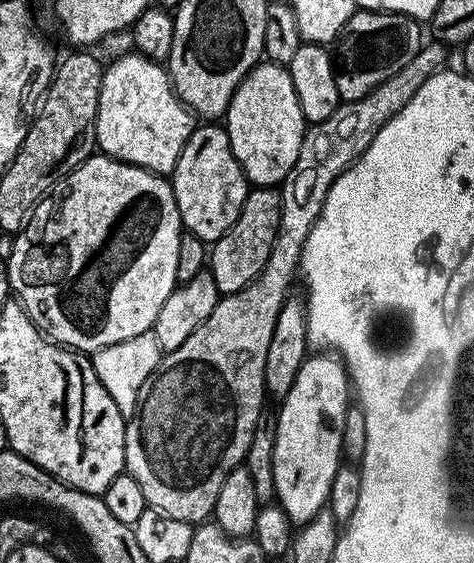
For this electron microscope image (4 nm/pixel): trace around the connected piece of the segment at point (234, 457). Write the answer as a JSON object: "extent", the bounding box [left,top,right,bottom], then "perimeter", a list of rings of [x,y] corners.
{"extent":[124,39,449,523],"perimeter":[[[435,39],[429,40],[429,42],[429,45],[428,42],[421,44],[418,55],[414,55],[414,59],[410,59],[410,63],[406,63],[406,67],[402,67],[402,71],[394,71],[394,75],[390,75],[390,79],[378,83],[378,87],[374,87],[374,91],[370,91],[365,97],[357,101],[341,103],[334,111],[334,115],[330,115],[330,119],[326,119],[320,125],[308,125],[305,128],[302,147],[298,147],[298,159],[280,189],[280,202],[282,203],[280,230],[274,239],[274,247],[272,248],[270,259],[266,259],[266,267],[262,267],[260,274],[249,285],[242,287],[242,291],[223,294],[219,303],[214,307],[214,311],[210,311],[210,319],[206,319],[206,323],[202,323],[202,327],[198,327],[198,331],[194,331],[194,335],[190,335],[190,339],[186,339],[186,343],[182,343],[182,347],[178,347],[169,353],[164,353],[160,358],[160,366],[150,375],[150,379],[146,379],[146,383],[142,383],[142,391],[138,391],[138,407],[134,411],[134,415],[127,418],[124,426],[124,468],[130,476],[138,479],[138,487],[142,487],[142,495],[146,499],[148,508],[156,509],[170,519],[182,519],[193,523],[204,523],[212,517],[212,508],[216,506],[218,491],[222,491],[222,483],[226,483],[226,475],[230,475],[230,471],[234,471],[247,458],[250,439],[254,435],[254,427],[260,422],[261,413],[265,412],[264,376],[266,375],[266,353],[270,351],[270,339],[274,336],[274,323],[278,323],[278,311],[282,311],[284,301],[290,296],[291,289],[288,288],[291,287],[292,280],[295,277],[297,280],[300,256],[304,250],[304,244],[318,219],[318,215],[322,211],[322,207],[326,203],[326,195],[330,191],[334,179],[338,179],[338,175],[345,173],[363,155],[366,147],[370,147],[370,143],[374,143],[374,135],[378,135],[378,131],[382,131],[382,127],[386,127],[386,123],[390,123],[390,119],[394,119],[394,115],[398,115],[398,111],[402,111],[402,107],[406,107],[406,103],[410,103],[410,99],[414,99],[414,94],[418,91],[418,87],[422,87],[422,83],[426,83],[426,79],[430,79],[447,66],[444,64],[448,61],[449,50]]]}

